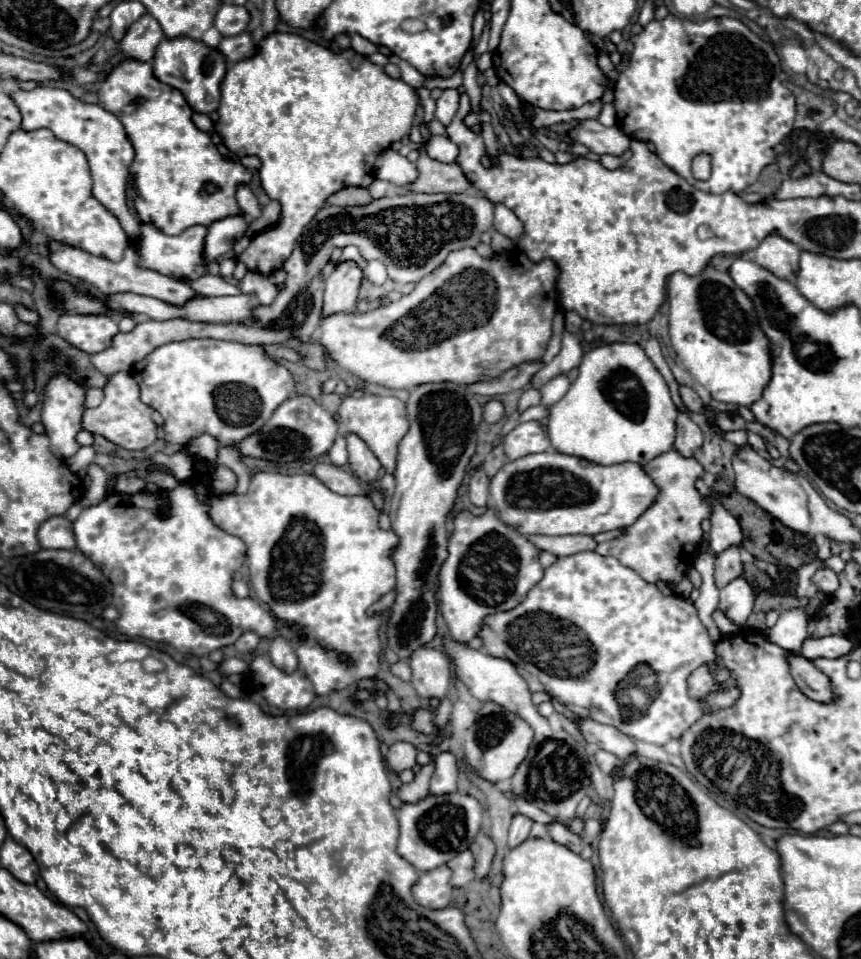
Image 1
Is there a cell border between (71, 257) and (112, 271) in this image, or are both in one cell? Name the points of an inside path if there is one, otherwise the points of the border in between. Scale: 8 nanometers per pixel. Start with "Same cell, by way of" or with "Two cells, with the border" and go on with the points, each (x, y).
Same cell, by way of (88, 269)

